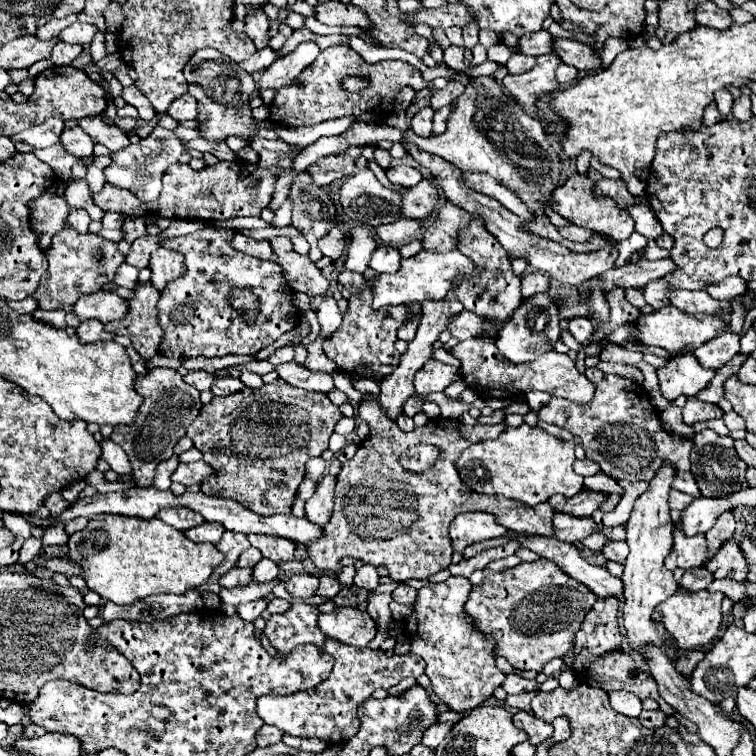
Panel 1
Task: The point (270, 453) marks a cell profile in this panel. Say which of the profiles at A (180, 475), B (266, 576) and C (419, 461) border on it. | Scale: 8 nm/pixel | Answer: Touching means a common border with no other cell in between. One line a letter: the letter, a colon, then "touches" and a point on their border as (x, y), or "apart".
A: touches (211, 470)
B: apart
C: apart

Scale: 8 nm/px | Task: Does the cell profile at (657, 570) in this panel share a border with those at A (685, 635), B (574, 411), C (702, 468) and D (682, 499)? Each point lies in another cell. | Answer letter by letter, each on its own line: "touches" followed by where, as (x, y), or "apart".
A: touches (660, 624)
B: touches (661, 467)
C: apart
D: touches (667, 499)

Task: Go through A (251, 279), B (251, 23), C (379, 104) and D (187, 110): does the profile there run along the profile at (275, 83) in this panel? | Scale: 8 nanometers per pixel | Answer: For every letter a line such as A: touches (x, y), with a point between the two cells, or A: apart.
A: apart
B: apart
C: touches (299, 73)
D: apart

